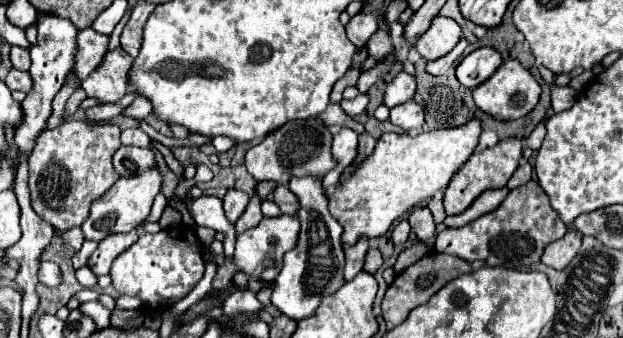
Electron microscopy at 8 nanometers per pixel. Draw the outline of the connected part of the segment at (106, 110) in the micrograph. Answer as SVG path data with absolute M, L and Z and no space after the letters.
M131 89L119 103L115 103L115 105L105 105L103 103L103 105L97 105L97 107L89 107L85 111L85 115L87 115L89 121L109 121L109 119L121 115L135 101L135 97L137 97L137 91Z

